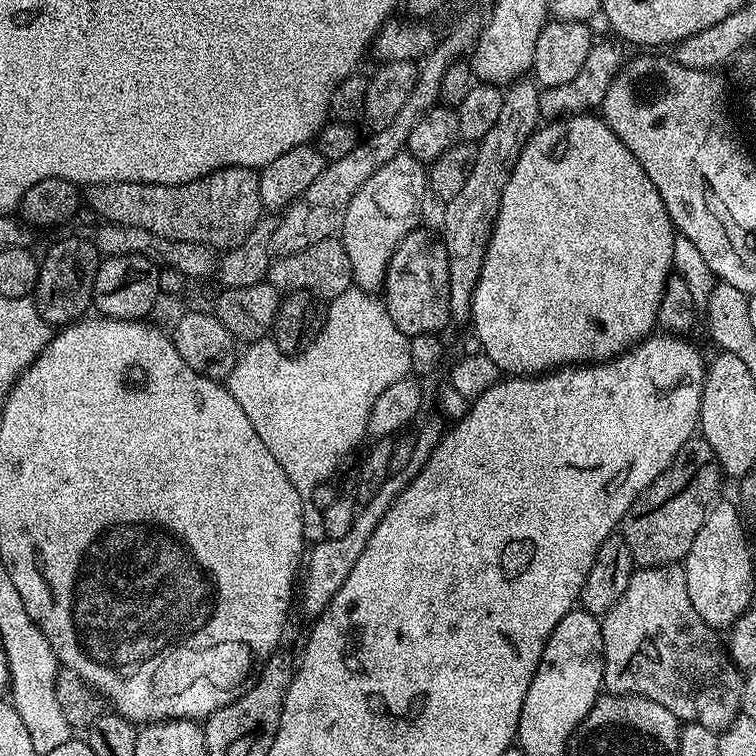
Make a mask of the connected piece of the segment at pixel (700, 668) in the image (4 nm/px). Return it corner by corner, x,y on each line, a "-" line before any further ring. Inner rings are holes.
667,564
657,568
637,567
632,573
630,582
626,586
626,594
618,598
618,602
608,612
604,613
602,623
602,642
604,643
604,688
614,696
641,696
650,698
650,702
658,702
658,706
666,706
670,714
674,714
684,724
697,724
706,726
706,730
714,733
726,732
730,725
741,715
740,703
744,700
744,680
741,669
732,663
732,657
728,655
725,645
717,633
702,618
698,618
698,610
690,603
690,594
686,594
686,574
680,564

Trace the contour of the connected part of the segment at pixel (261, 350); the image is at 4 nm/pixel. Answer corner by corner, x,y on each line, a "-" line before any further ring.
353,286
342,294
331,297
327,304
326,311
322,316
320,332
314,338
314,342
310,342
310,346
305,348
303,352
298,352
295,356
287,356
282,350
278,350
275,340
271,338
256,340
253,344
247,345
237,355
236,364
230,370
226,379
227,390
230,394
234,394
234,402
238,402
238,406
242,406
246,418
250,418
250,426
254,426
254,431
258,433
258,438
262,438
266,450
270,450
270,454
274,454
274,462
278,462
278,466
282,466
282,470
286,470
286,478
290,478
290,482
294,482
294,490
298,490
298,494
305,498
311,498
314,494
314,486
329,483
337,475
341,462
349,459
352,451
363,440
366,440
370,410
374,410
374,402
378,402
378,397
389,386
394,386
394,382
405,379
412,372
410,338
406,334
402,334
402,330
398,330
398,326
394,326
394,318
390,318
384,301
379,295

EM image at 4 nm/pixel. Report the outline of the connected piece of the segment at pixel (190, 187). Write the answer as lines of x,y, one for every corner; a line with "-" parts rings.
219,168
185,184
143,184
142,182
102,182
83,189
82,200
109,224
138,226
178,242
198,242
213,250
238,246
254,230
265,211
260,197
260,174
255,168

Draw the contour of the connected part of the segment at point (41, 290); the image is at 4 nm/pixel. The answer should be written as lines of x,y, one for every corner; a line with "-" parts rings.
68,236
60,240
40,260
40,273
36,283
34,299
38,314
47,324
67,326
75,324
85,315
87,308
93,307
92,291
94,278
100,268
101,255
91,239
83,240
80,236

